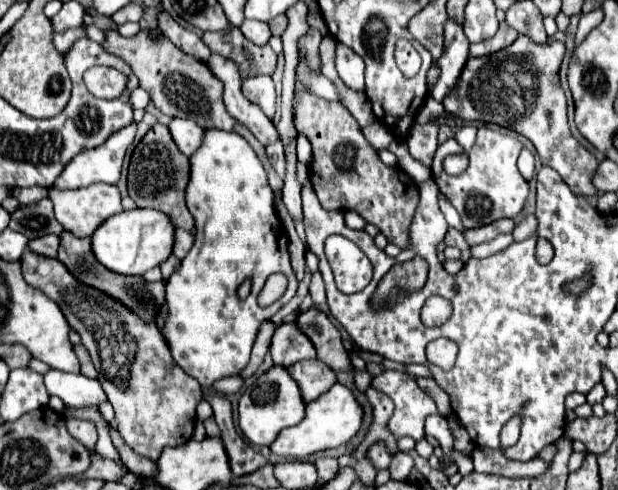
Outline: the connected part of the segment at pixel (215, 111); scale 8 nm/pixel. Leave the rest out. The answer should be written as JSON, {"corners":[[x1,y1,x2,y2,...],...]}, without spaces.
{"corners":[[106,29,102,47,106,47,108,53,124,59,132,67,132,73,138,77,140,87,144,91,148,91,152,103,164,115,194,119,202,129,222,129,222,131,234,131,234,133,242,135,250,143,250,147,256,151,258,159,262,161,272,191,280,191,282,189,282,179,274,173,272,165,268,163,264,145,258,143,256,137,244,125,240,125,234,117,230,117,230,113,226,111,226,107,222,103,222,81,218,81,214,77,214,73,208,69,206,63,186,55,184,51,180,51,176,45,172,45,172,41,168,41,162,35,160,37,152,37,148,29,142,29,138,35,134,35,130,39,122,37,114,29]]}

